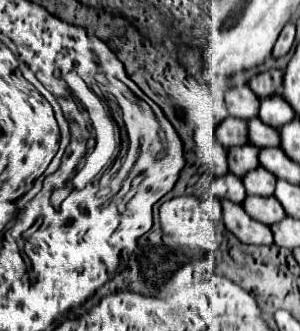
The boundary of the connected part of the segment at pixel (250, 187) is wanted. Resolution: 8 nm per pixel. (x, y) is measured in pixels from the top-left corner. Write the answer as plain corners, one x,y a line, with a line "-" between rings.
257,166
255,170
251,170
243,176
243,184
245,184
247,194
271,196
275,192
275,182
277,182
277,178
271,172
267,172
263,166

